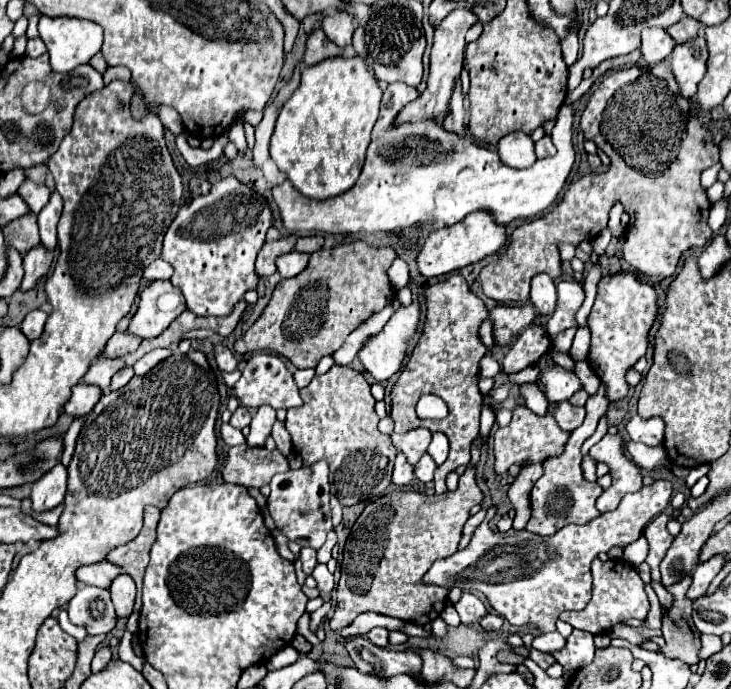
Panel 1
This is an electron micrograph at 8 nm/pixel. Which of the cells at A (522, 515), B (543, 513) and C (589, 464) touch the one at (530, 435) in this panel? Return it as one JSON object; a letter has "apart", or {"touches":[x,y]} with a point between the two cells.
{"A":{"touches":[531,463]},"B":{"touches":[562,451]},"C":"apart"}

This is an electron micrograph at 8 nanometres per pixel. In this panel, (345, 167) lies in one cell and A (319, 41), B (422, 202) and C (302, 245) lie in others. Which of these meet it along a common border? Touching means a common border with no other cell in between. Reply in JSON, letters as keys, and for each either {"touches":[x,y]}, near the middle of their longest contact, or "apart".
{"A":{"touches":[322,60]},"B":{"touches":[360,171]},"C":"apart"}

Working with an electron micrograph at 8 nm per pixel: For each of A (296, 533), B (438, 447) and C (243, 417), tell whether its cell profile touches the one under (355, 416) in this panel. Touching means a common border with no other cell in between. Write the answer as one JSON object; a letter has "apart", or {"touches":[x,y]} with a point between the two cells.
{"A":{"touches":[328,473]},"B":"apart","C":"apart"}

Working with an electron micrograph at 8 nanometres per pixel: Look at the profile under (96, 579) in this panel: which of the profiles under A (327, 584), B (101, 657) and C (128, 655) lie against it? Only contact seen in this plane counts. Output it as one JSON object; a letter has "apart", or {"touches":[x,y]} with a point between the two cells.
{"A":"apart","B":"apart","C":"apart"}

